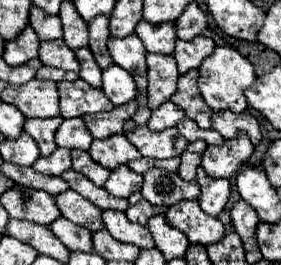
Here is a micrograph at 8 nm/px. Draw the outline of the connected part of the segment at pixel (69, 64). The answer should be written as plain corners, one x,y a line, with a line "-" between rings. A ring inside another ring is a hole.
64,40
40,42
40,60
44,66
54,66
54,68
78,72
76,54
74,54
74,50
70,50
66,46

